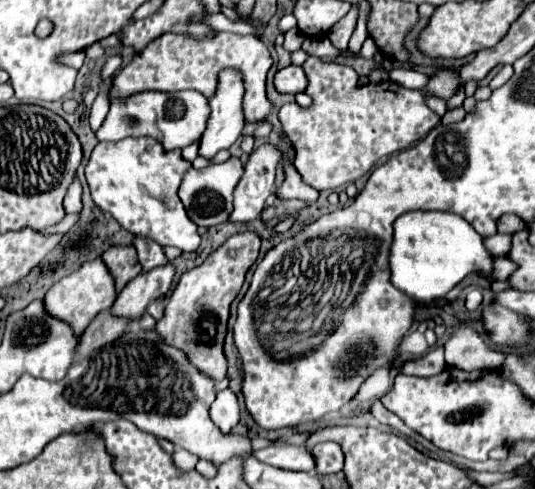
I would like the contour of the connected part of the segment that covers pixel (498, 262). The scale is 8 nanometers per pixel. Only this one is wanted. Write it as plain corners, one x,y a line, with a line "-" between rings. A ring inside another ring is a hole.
493,258
493,278
507,280
509,272
515,270
515,264
509,258

